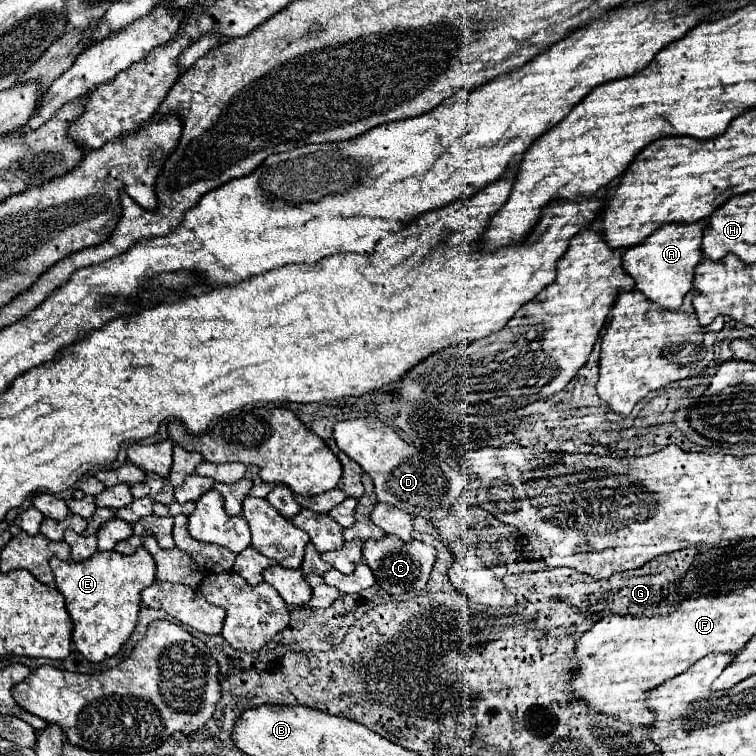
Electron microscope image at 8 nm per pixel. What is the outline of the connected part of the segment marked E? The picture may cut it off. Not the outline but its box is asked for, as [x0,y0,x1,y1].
[49,547,155,663]

